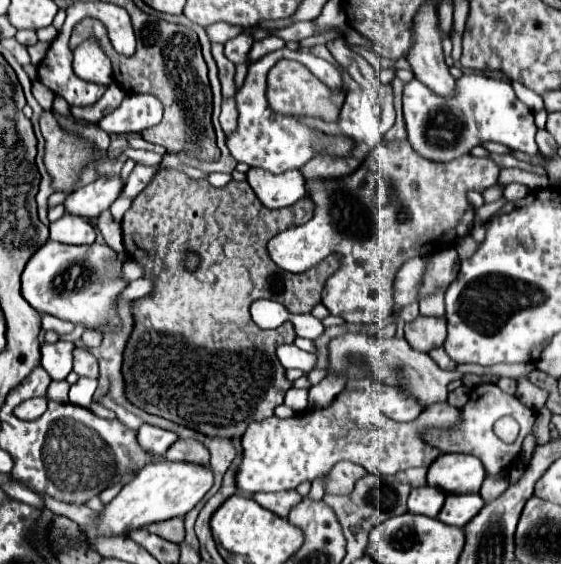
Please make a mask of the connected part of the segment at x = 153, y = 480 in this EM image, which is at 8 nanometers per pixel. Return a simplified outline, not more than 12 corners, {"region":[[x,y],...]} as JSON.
{"region":[[158,461],[104,507],[94,535],[186,515],[210,465]]}

